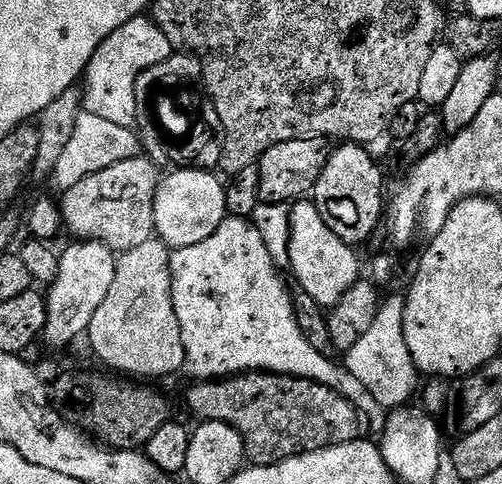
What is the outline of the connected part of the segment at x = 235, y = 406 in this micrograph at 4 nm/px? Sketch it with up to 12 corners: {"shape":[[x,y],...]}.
{"shape":[[305,377],[193,384],[197,422],[242,435],[252,465],[361,436],[342,395]]}

